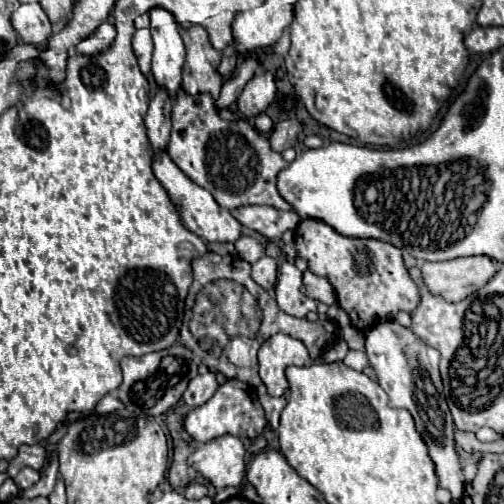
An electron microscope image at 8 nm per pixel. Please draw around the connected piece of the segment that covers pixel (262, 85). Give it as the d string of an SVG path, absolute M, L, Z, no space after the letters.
M269 71L255 73L255 77L245 85L245 89L237 99L239 113L247 119L255 119L259 113L263 113L269 107L269 103L275 99L275 93L277 85L273 73Z

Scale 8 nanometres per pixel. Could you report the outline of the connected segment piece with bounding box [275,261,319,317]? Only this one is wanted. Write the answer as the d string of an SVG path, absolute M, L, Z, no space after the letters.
M283 261L277 277L275 299L281 311L291 317L305 317L309 311L317 311L319 301L307 297L301 291L301 271L291 261Z

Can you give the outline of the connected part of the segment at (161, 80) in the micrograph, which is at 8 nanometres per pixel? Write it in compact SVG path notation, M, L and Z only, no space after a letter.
M153 7L151 17L151 35L155 43L153 51L153 75L157 85L163 85L169 95L175 99L175 91L181 87L181 65L185 61L185 45L177 29L175 17L163 9Z

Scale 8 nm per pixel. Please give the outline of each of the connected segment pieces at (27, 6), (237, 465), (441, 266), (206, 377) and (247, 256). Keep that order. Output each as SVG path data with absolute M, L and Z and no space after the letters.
M23 3L11 15L11 25L21 37L21 43L43 45L53 35L53 27L39 3Z
M223 435L203 443L189 459L213 487L239 487L245 477L245 447L237 437Z
M487 255L459 257L443 263L423 263L423 279L433 295L441 295L447 301L461 301L467 295L479 291L489 279L495 277L499 263L487 259Z
M201 371L195 379L191 379L187 391L183 393L183 401L189 405L189 407L199 407L203 403L207 403L215 391L217 391L217 381L215 381L215 375L211 371Z
M239 237L235 241L235 249L237 249L237 255L249 263L255 263L265 255L265 247L253 237Z

